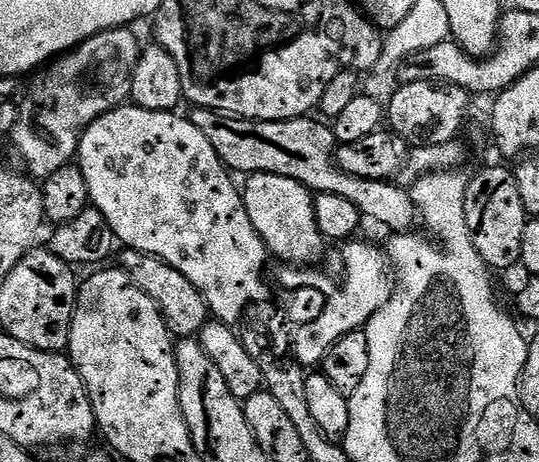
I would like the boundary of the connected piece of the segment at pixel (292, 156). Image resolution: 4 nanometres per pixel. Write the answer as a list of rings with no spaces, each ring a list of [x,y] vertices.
[[[197,107],[191,108],[188,116],[191,123],[208,138],[208,143],[216,147],[216,155],[220,155],[227,169],[235,174],[284,175],[288,179],[296,179],[315,195],[331,193],[340,195],[340,199],[348,199],[348,203],[356,203],[363,218],[370,220],[371,217],[376,224],[391,229],[391,234],[408,233],[415,228],[416,210],[410,189],[401,189],[394,185],[398,183],[393,180],[373,181],[345,173],[335,160],[334,130],[325,120],[313,121],[315,118],[307,115],[291,121],[245,121],[243,117],[213,113],[211,109]]]

